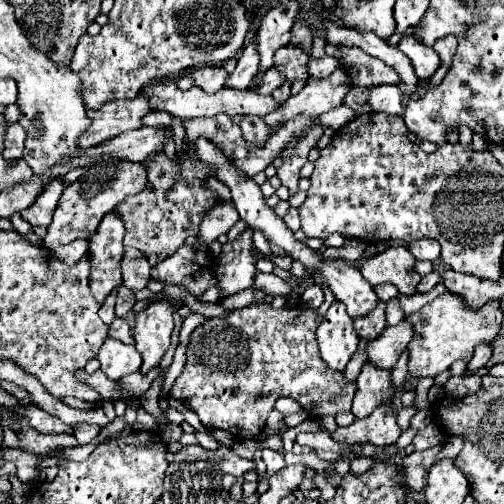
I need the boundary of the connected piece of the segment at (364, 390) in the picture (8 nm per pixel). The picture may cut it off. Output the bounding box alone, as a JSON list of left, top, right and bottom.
[353,364,393,420]

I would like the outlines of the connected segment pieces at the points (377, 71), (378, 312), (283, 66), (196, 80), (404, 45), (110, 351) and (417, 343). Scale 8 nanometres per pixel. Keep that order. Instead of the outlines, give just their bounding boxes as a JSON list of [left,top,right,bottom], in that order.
[[335,46,399,88],[355,302,387,340],[275,46,309,82],[193,66,227,94],[397,36,441,80],[99,338,141,380],[405,292,503,378]]

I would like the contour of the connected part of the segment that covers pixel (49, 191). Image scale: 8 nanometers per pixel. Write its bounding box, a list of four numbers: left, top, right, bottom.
[21,180,65,226]

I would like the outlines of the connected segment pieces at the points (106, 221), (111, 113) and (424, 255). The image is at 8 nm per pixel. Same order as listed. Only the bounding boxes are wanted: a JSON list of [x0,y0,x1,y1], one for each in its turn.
[[89,212,123,304],[79,96,151,148],[409,238,439,260]]

